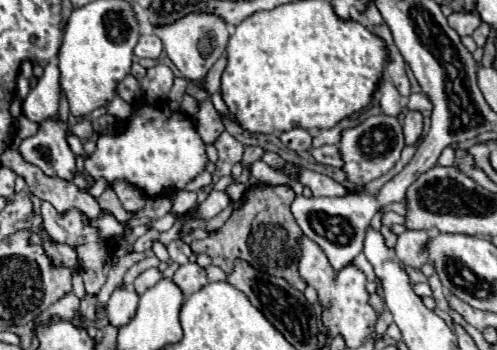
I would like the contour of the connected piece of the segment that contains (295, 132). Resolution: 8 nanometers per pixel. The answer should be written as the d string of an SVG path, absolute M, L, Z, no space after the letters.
M292 128L288 132L282 132L280 134L280 140L282 140L282 144L286 148L296 150L296 152L310 150L312 148L312 136L306 130L302 130L302 128Z

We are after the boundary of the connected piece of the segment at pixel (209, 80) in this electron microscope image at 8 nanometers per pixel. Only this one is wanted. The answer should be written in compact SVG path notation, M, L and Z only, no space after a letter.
M222 56L222 58L210 68L208 76L204 76L204 80L200 80L200 84L202 84L202 88L206 90L208 96L212 96L214 92L220 90L220 74L224 72L224 68L226 68L226 58Z

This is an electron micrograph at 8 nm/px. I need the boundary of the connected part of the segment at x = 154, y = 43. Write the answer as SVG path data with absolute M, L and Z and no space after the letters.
M150 34L150 36L140 36L140 40L138 40L138 44L136 44L136 48L134 48L134 54L138 56L138 58L158 58L160 56L160 52L162 52L162 42L160 42L160 38L158 36L154 36L154 34Z

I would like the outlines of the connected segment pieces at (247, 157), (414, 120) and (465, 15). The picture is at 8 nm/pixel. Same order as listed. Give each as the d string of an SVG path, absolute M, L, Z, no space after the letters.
M244 146L244 158L242 158L242 164L248 166L248 164L260 160L262 154L264 154L264 150L262 150L260 146Z
M408 110L404 114L404 124L402 126L404 126L404 142L406 142L406 146L416 144L420 134L422 134L422 114Z
M452 12L448 16L448 24L460 34L460 36L468 36L472 34L480 24L480 16L476 12Z

